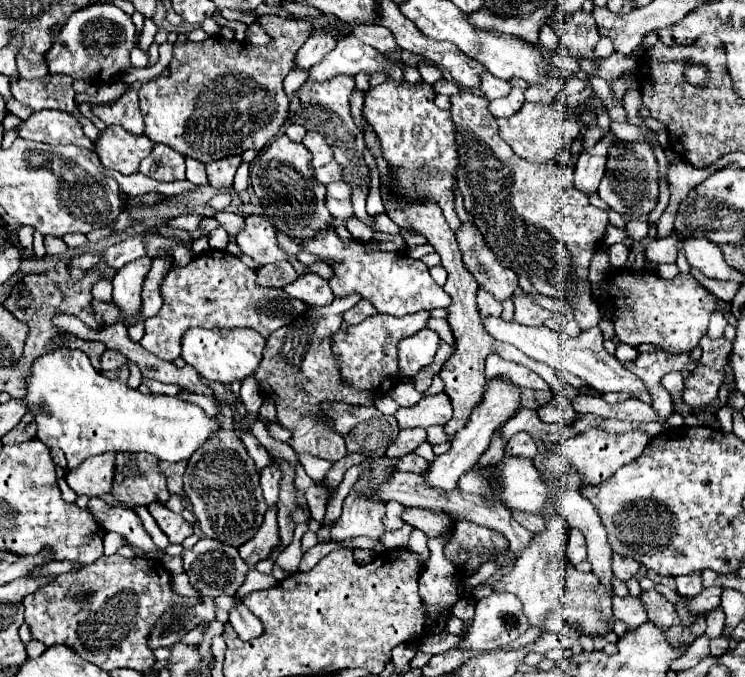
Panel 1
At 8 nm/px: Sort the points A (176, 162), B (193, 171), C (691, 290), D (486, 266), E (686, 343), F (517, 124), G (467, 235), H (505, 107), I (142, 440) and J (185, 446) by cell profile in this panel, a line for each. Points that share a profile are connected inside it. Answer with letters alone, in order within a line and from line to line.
A
B
C E
D G
F
H
I J

